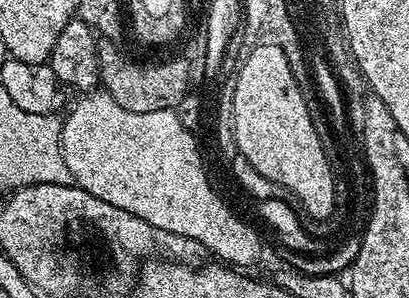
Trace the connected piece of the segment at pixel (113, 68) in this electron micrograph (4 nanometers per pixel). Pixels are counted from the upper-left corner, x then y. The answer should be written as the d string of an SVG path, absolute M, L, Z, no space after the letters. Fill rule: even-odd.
M102 42L97 48L97 60L101 65L101 83L109 90L107 95L112 102L135 113L177 109L186 102L185 94L189 89L191 91L190 60L189 63L185 59L173 59L170 63L136 63L117 50L121 49L107 42Z

